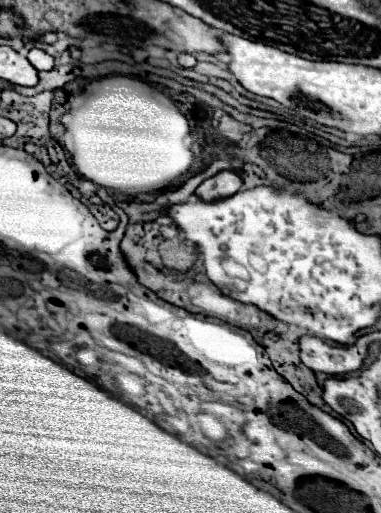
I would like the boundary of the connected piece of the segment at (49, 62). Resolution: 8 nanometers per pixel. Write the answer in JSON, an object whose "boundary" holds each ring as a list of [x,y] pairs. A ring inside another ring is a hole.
{"boundary":[[[34,48],[34,50],[28,52],[26,58],[28,58],[28,62],[30,62],[38,72],[42,72],[42,70],[52,70],[52,68],[54,68],[54,58],[52,58],[50,54],[46,54],[44,50]]]}

